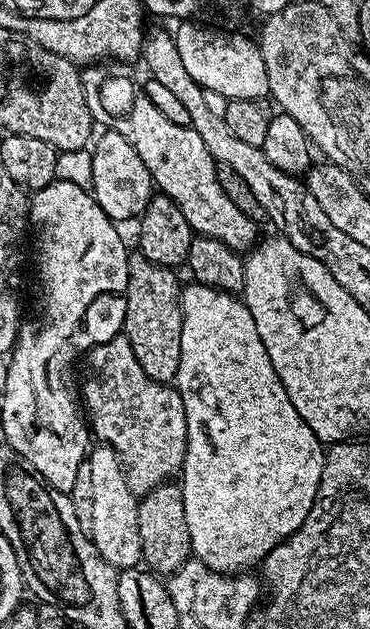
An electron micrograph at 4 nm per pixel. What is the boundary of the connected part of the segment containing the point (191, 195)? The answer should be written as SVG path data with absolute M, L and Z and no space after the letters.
M89 63L81 69L83 95L89 97L86 103L87 111L91 111L94 122L98 126L105 125L101 127L106 130L123 135L123 139L127 139L127 143L131 143L131 147L135 147L135 151L139 151L139 159L143 159L147 171L152 175L154 186L162 194L168 195L179 207L179 211L183 211L187 223L191 223L194 234L214 237L236 251L252 249L259 237L257 234L258 222L243 215L243 211L239 211L239 207L235 207L235 203L231 203L231 199L227 199L223 187L219 187L218 163L213 160L210 151L207 151L206 144L190 126L171 123L162 111L151 103L151 99L145 93L144 84L140 80L137 82L136 75L129 69L132 68L125 63Z

